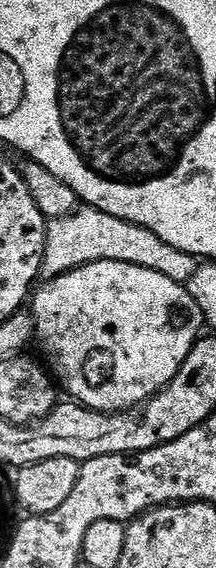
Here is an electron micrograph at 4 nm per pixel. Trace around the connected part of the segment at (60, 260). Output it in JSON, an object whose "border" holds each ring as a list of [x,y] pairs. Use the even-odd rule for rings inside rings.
{"border":[[[82,205],[71,215],[47,222],[41,270],[46,279],[54,279],[77,267],[100,261],[120,261],[128,265],[140,265],[144,269],[156,269],[156,273],[164,273],[164,277],[172,277],[172,281],[183,285],[189,284],[192,273],[196,273],[200,265],[195,256],[168,245],[168,241],[160,241],[156,233],[120,217],[112,217],[95,207]]]}

